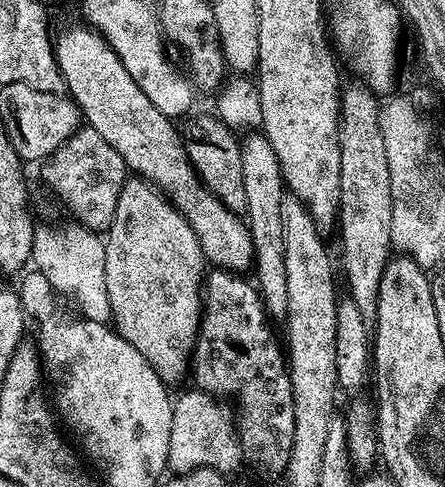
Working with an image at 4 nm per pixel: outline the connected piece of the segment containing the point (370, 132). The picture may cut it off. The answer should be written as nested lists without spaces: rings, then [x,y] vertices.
[[[355,79],[352,85],[344,84],[341,89],[339,99],[339,142],[341,143],[341,195],[339,196],[339,215],[337,218],[337,230],[339,229],[339,241],[343,244],[343,269],[341,265],[341,275],[351,284],[351,293],[349,299],[353,303],[357,303],[357,311],[363,313],[364,318],[374,318],[377,311],[377,291],[381,283],[381,275],[387,262],[393,256],[391,248],[391,228],[393,227],[393,199],[391,198],[391,180],[389,179],[389,155],[385,155],[385,139],[381,135],[381,127],[379,126],[379,111],[381,108],[380,98],[371,88],[362,80]]]

